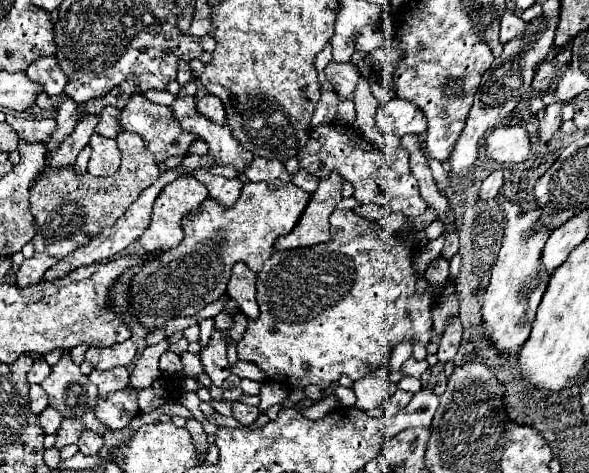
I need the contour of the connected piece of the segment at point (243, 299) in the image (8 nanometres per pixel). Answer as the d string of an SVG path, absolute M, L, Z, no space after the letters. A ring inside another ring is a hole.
M235 264L227 282L227 296L231 296L239 304L239 310L253 320L259 316L259 306L255 302L255 280L257 274L253 270L245 264Z

